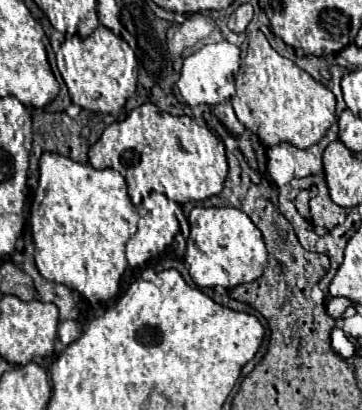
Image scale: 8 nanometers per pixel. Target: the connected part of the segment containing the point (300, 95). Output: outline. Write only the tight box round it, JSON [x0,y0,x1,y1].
[233,31,337,149]

